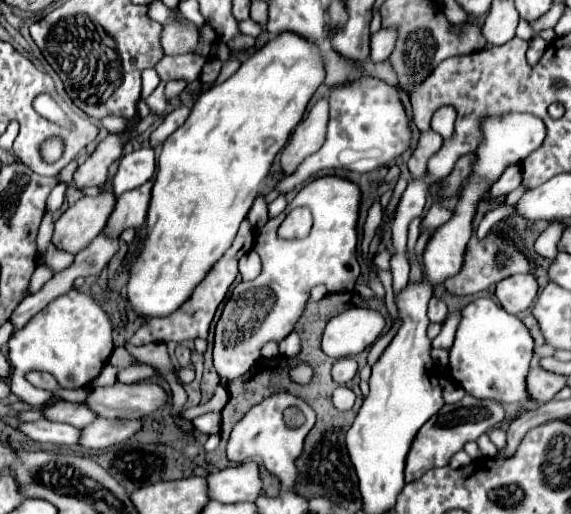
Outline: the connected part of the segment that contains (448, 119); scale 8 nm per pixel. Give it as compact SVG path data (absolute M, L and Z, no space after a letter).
M440 107L440 109L436 109L436 113L438 115L432 115L432 129L448 139L452 135L456 113L452 111L452 107Z

